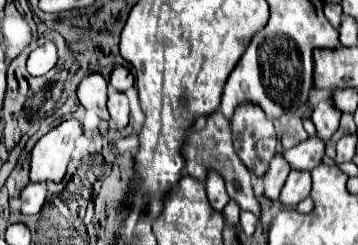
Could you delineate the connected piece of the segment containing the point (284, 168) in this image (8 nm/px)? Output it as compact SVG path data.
M282 154L276 156L276 158L272 158L270 168L268 168L268 172L264 174L264 178L262 178L262 182L264 182L264 196L266 196L268 200L278 200L280 190L282 190L286 178L288 178L288 174L290 174L288 168L290 168L290 166L288 166L286 160L282 158Z

